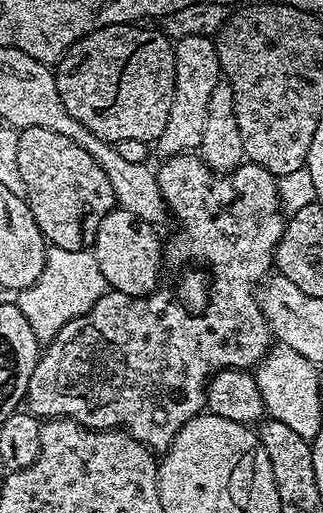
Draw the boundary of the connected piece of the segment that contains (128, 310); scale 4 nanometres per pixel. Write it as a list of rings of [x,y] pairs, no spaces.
[[[178,154],[171,158],[164,158],[157,167],[155,176],[157,185],[165,197],[170,214],[179,218],[183,227],[191,230],[191,247],[195,251],[207,251],[207,259],[211,263],[220,263],[223,268],[220,271],[206,271],[203,267],[191,267],[179,275],[175,288],[170,291],[166,285],[160,286],[149,295],[126,295],[120,291],[108,289],[106,293],[81,317],[71,319],[57,333],[57,337],[46,344],[45,350],[40,354],[37,365],[33,369],[33,377],[29,377],[29,389],[25,400],[26,410],[40,420],[49,419],[72,419],[83,427],[94,431],[113,431],[122,429],[150,447],[156,453],[166,452],[172,441],[181,433],[181,429],[194,415],[204,410],[207,401],[207,384],[211,382],[211,376],[216,371],[228,369],[251,369],[258,365],[267,356],[267,352],[273,346],[273,336],[265,317],[259,308],[259,300],[256,295],[257,284],[268,278],[273,267],[273,252],[281,241],[285,226],[285,215],[279,205],[279,184],[276,176],[269,174],[261,165],[256,163],[242,162],[226,173],[216,173],[203,162],[198,154]]]

